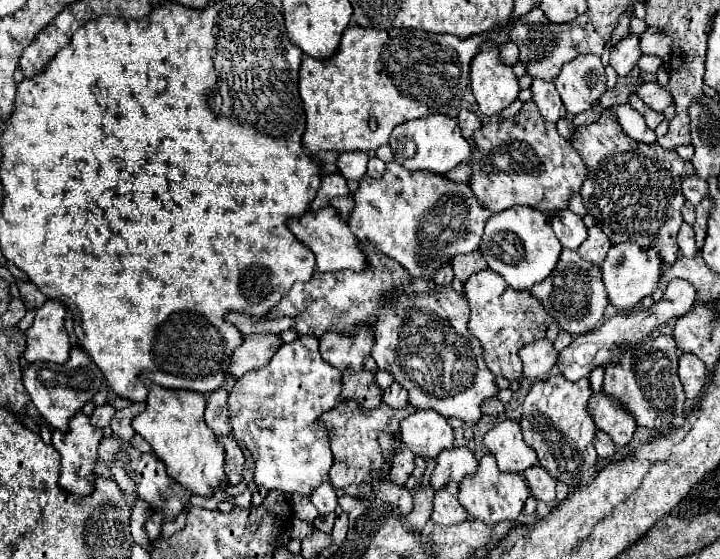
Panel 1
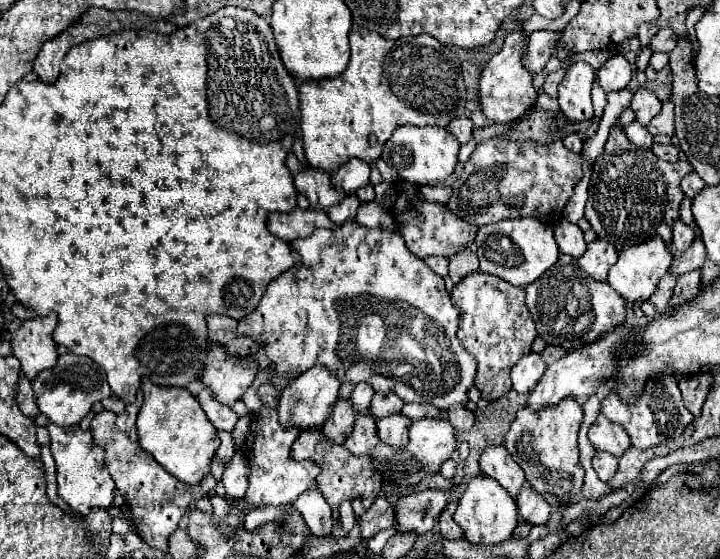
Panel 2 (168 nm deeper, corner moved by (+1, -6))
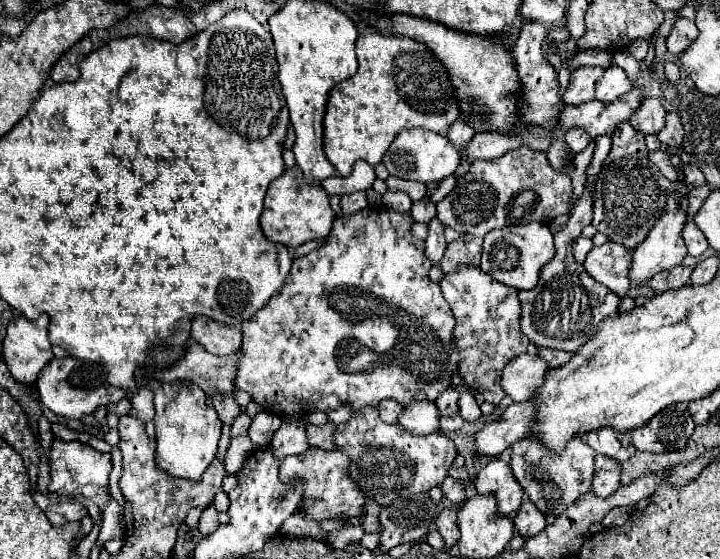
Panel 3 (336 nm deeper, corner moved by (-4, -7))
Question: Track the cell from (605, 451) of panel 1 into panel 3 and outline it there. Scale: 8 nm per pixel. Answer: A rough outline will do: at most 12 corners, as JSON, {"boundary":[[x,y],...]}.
{"boundary":[[595,457],[593,493],[607,497],[619,489],[621,463]]}

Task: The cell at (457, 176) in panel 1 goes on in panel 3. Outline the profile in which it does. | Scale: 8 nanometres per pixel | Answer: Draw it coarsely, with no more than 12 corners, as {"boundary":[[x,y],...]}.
{"boundary":[[429,197],[413,201],[411,217],[429,223],[435,217],[435,203]]}

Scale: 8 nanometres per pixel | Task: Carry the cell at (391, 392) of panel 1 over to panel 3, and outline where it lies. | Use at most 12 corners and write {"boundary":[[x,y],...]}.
{"boundary":[[383,399],[377,409],[385,423],[395,423],[403,409],[399,401]]}

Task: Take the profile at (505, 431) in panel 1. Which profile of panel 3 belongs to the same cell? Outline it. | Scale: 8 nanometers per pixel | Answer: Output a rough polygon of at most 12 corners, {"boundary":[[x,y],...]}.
{"boundary":[[497,459],[481,469],[477,493],[495,493],[503,515],[523,503],[511,467]]}

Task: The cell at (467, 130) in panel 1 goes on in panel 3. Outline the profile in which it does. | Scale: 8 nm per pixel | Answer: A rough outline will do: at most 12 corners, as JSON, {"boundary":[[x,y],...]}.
{"boundary":[[455,121],[449,127],[449,141],[461,149],[475,131],[465,121]]}

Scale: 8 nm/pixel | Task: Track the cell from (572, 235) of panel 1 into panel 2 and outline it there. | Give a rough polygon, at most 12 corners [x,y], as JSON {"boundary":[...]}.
{"boundary":[[562,220],[554,238],[562,254],[580,258],[586,250],[582,230]]}

